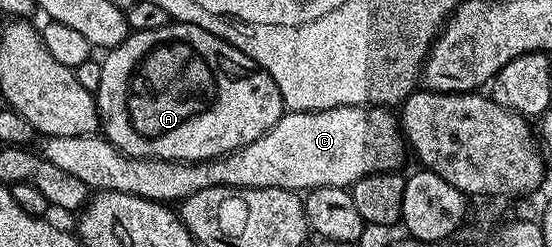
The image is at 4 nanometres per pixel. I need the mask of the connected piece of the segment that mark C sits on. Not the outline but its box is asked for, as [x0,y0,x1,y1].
[39,105,407,203]

